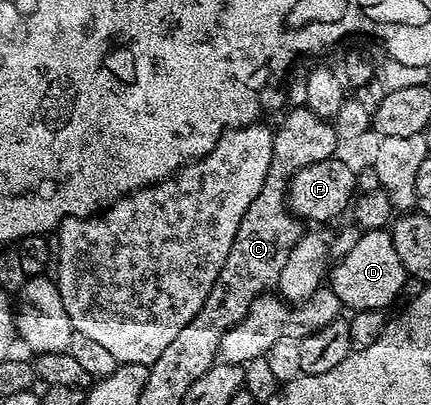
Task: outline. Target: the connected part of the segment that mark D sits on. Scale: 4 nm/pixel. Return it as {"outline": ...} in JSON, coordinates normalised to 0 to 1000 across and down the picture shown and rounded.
{"outline":[[[845,568],[810,625],[800,625],[766,662],[763,706],[768,719],[787,736],[798,760],[814,758],[817,770],[826,768],[884,768],[905,760],[905,748],[935,719],[935,706],[949,699],[949,681],[930,654],[930,635],[921,635],[921,615],[912,615],[905,568]]]}

